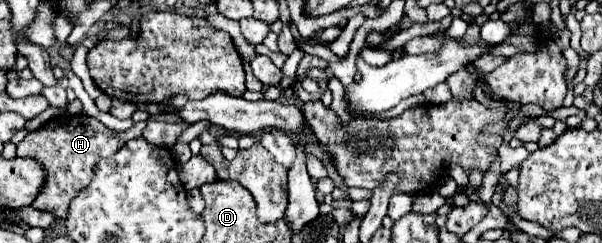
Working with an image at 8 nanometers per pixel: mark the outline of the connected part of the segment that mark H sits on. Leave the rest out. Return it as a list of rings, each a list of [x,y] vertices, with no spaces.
[[[64,113],[64,115],[48,121],[46,125],[42,125],[38,131],[28,133],[18,143],[16,155],[32,157],[32,159],[40,161],[46,169],[46,185],[40,191],[40,195],[36,197],[36,201],[32,203],[32,207],[36,207],[40,211],[52,211],[56,217],[66,219],[72,199],[80,193],[80,189],[84,189],[90,183],[96,163],[104,157],[114,155],[120,147],[124,147],[126,141],[140,137],[144,127],[146,127],[146,123],[134,123],[128,131],[118,133],[118,131],[104,127],[98,119],[92,119],[88,115]]]

